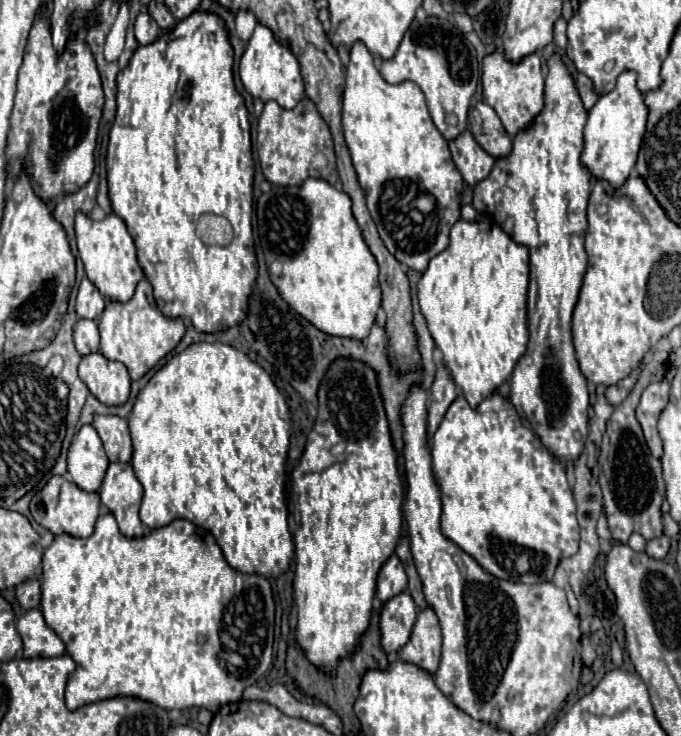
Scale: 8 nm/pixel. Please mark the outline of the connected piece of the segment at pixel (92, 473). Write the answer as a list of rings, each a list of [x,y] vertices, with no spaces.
[[[82,426],[68,450],[68,472],[74,484],[84,492],[98,492],[108,464],[94,426]]]

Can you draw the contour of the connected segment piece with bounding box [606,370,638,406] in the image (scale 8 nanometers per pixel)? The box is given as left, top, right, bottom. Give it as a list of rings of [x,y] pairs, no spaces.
[[[632,370],[632,374],[630,374],[628,378],[620,380],[620,382],[614,384],[614,386],[608,386],[608,388],[606,388],[606,400],[608,400],[608,404],[612,404],[612,406],[620,404],[620,402],[628,396],[628,392],[634,388],[636,378],[638,378],[638,370]]]

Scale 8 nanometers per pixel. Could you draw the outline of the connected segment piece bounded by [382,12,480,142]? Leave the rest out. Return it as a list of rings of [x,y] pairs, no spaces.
[[[416,14],[412,26],[404,34],[400,48],[392,60],[382,62],[382,76],[390,84],[402,84],[410,80],[420,86],[426,96],[430,116],[444,136],[444,140],[456,140],[468,128],[468,110],[472,104],[472,96],[476,94],[480,66],[476,58],[474,46],[466,40],[466,36],[448,20]]]

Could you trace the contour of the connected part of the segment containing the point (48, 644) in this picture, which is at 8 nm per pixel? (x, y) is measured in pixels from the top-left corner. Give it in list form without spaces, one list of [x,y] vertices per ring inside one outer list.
[[[28,610],[16,624],[24,644],[24,658],[52,658],[66,652],[64,642],[46,626],[40,610]]]

